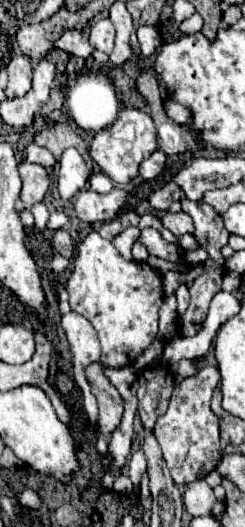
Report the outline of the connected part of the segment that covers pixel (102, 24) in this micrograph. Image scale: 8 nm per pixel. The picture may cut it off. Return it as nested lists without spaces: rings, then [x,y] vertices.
[[[100,19],[92,25],[92,31],[90,31],[90,45],[98,51],[104,51],[104,53],[112,53],[114,49],[114,25],[110,19]]]

